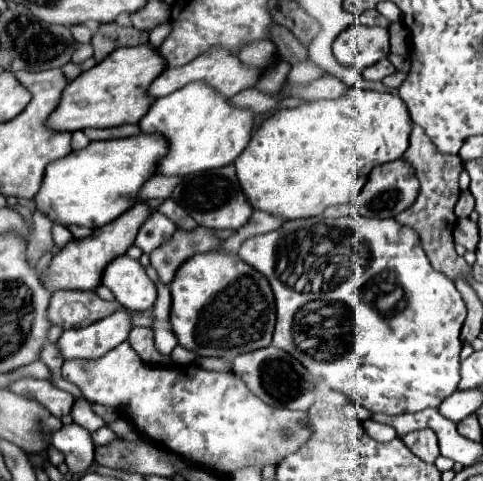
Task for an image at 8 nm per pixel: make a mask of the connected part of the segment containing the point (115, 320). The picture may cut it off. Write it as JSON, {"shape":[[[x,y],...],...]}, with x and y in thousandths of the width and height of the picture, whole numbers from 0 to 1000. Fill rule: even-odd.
{"shape":[[[257,642],[161,684],[137,684],[120,705],[133,746],[203,746],[265,705],[277,672]]]}

